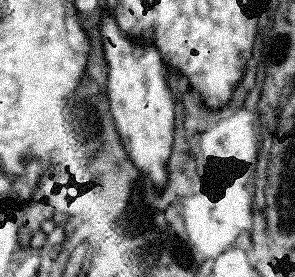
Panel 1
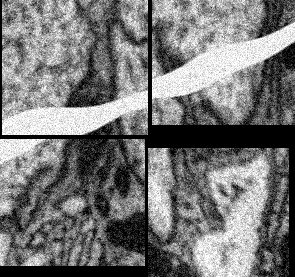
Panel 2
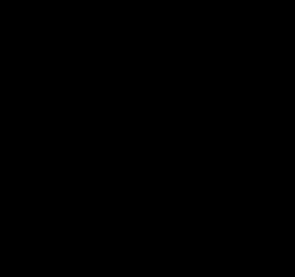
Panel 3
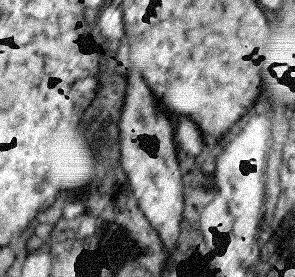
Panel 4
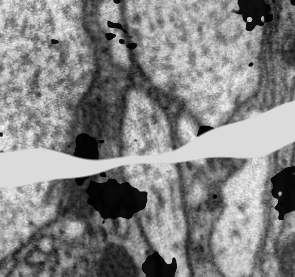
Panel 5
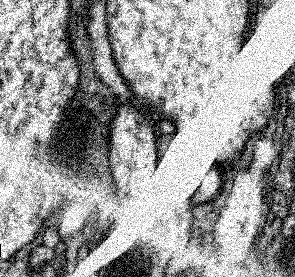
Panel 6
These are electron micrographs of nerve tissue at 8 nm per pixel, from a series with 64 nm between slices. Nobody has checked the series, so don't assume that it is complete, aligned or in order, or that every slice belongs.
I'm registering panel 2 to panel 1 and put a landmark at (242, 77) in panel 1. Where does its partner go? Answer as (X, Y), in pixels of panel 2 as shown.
(255, 84)

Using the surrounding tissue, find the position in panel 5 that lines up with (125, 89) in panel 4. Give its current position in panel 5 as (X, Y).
(122, 72)

